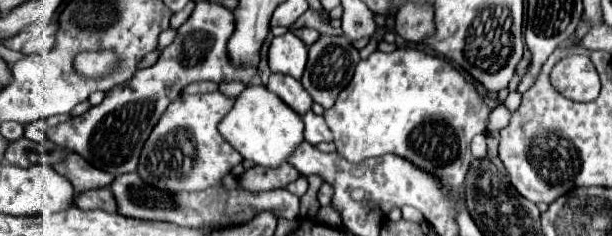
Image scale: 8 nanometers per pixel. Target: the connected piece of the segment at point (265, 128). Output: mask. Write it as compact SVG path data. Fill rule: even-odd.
M248 86L238 98L234 108L224 116L218 126L220 134L242 154L244 160L252 160L264 168L276 168L288 162L290 154L304 142L302 116L294 114L276 94L268 92L264 86Z

